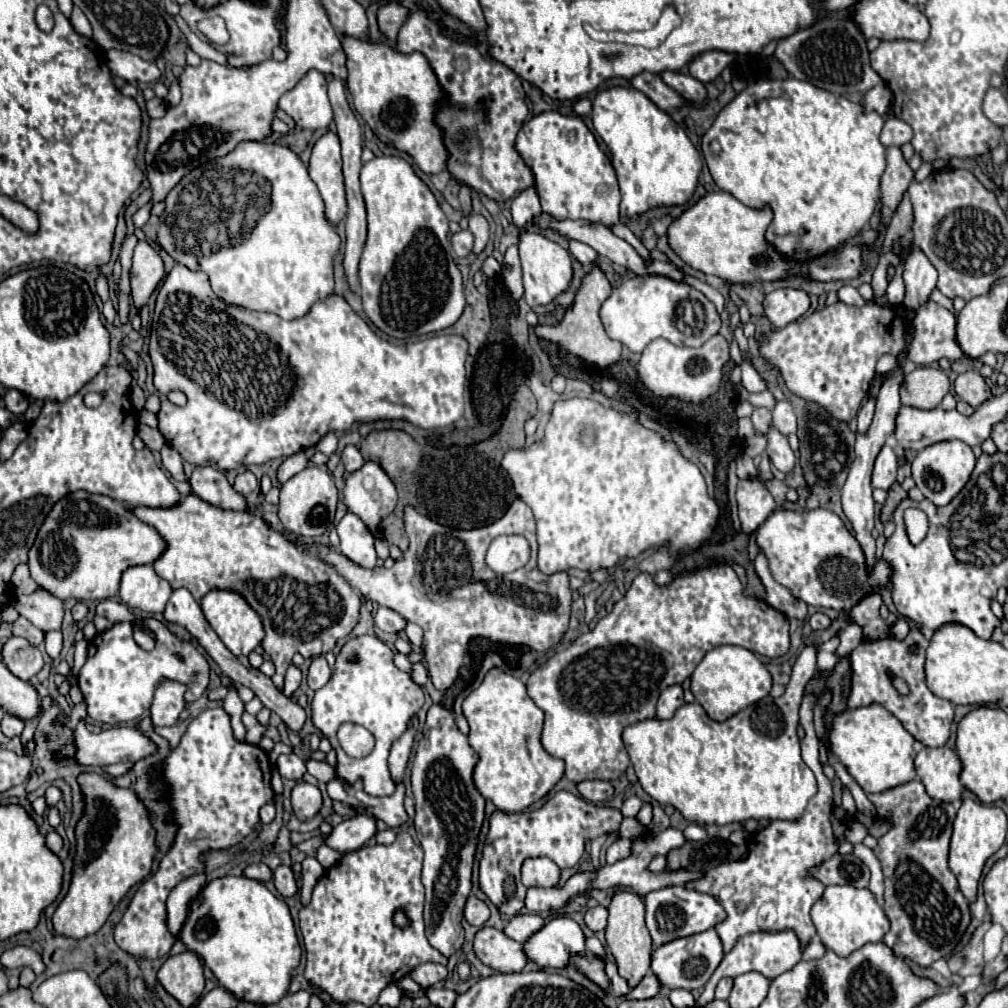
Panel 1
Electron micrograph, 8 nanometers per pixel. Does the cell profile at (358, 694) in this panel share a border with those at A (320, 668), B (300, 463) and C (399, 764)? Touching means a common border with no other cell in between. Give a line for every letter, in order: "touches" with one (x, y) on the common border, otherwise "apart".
A: touches (326, 683)
B: apart
C: touches (390, 751)

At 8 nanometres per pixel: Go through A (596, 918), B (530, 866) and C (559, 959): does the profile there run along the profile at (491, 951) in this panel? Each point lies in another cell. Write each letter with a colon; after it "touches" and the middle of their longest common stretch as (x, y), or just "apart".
A: apart
B: apart
C: touches (525, 952)

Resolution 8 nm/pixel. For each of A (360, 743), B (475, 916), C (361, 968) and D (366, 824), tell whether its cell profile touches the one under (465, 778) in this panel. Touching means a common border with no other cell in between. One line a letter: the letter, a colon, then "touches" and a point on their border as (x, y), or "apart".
A: apart
B: touches (464, 905)
C: touches (424, 899)
D: apart

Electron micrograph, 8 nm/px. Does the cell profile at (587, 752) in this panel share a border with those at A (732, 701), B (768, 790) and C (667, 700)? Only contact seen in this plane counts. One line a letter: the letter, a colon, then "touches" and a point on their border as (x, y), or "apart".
A: touches (721, 646)
B: touches (622, 733)
C: touches (659, 694)

